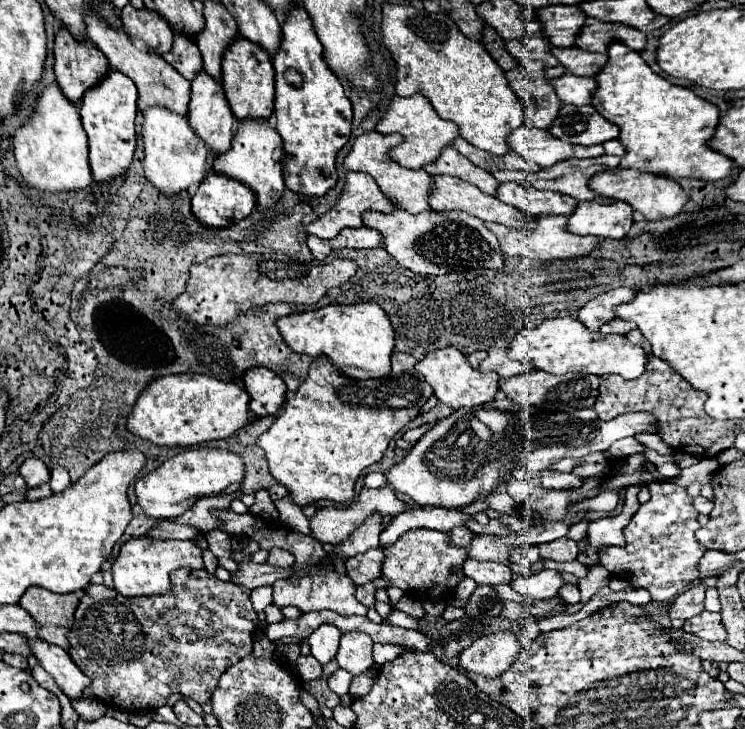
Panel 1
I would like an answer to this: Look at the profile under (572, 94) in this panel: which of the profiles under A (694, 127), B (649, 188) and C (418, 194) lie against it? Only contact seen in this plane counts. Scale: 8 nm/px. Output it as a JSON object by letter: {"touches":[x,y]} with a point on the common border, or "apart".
{"A":{"touches":[595,90]},"B":"apart","C":"apart"}

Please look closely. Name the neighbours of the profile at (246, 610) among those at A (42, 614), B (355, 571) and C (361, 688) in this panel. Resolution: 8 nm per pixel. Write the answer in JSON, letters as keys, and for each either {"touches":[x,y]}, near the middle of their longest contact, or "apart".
{"A":{"touches":[71,625]},"B":"apart","C":"apart"}

